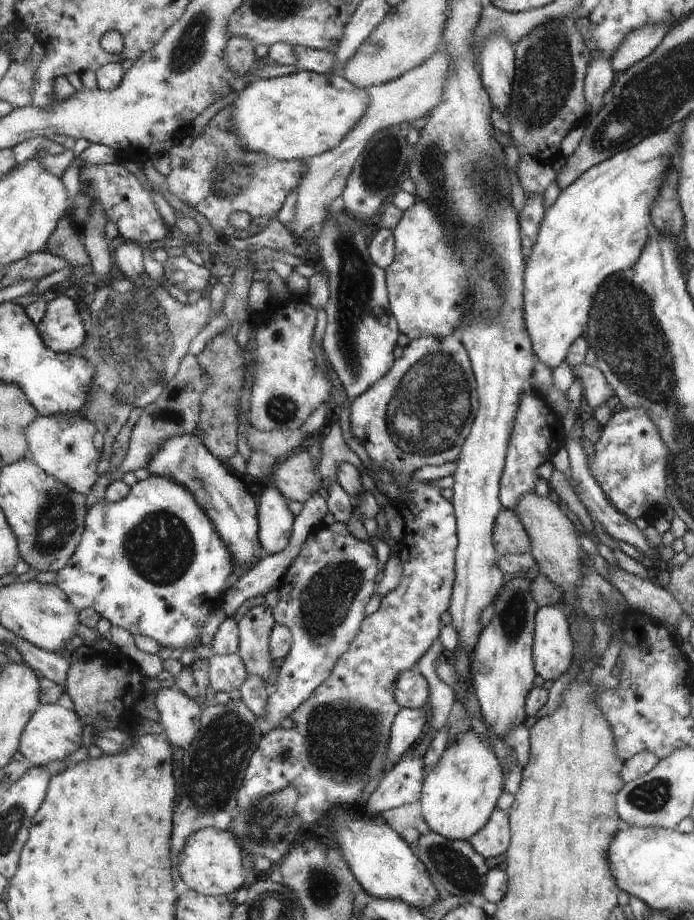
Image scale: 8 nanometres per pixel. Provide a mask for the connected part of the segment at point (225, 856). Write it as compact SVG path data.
M214 827L199 830L190 836L180 855L180 875L190 888L202 894L233 897L244 882L243 851L232 828L223 831Z

